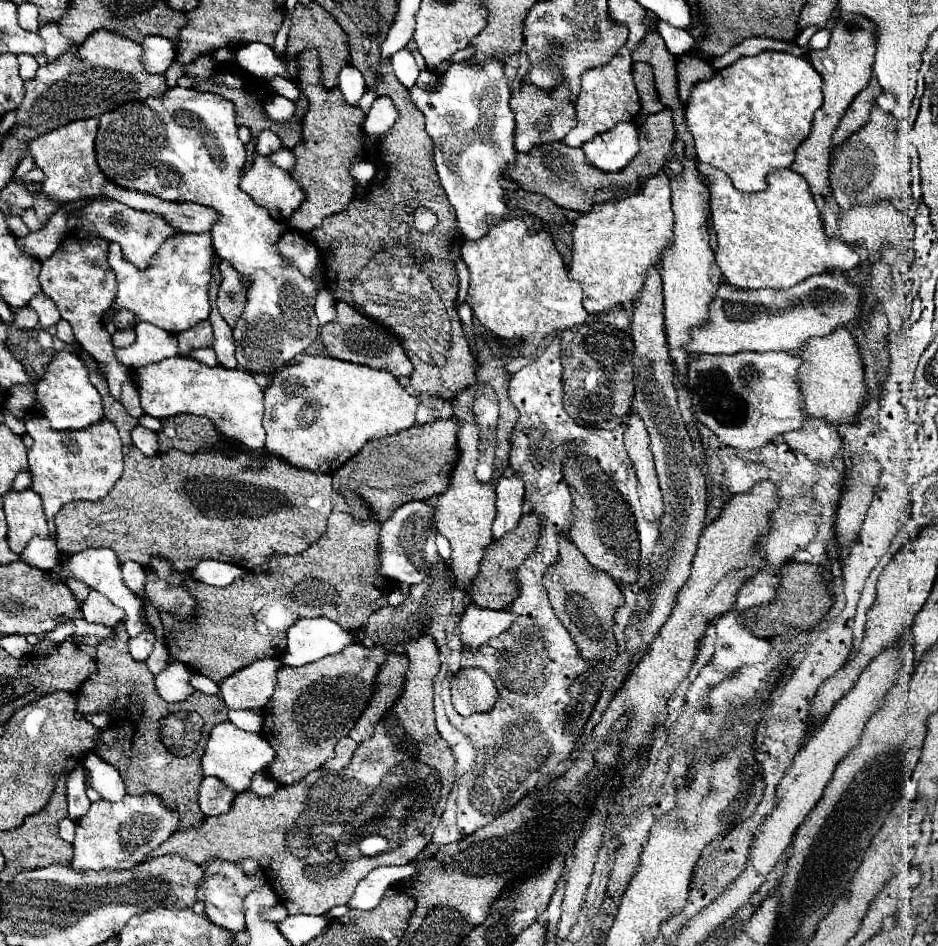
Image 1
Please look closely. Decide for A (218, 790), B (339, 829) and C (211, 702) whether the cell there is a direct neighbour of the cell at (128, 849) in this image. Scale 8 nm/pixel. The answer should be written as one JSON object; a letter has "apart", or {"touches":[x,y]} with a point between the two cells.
{"A":"apart","B":{"touches":[158,846]},"C":{"touches":[161,802]}}

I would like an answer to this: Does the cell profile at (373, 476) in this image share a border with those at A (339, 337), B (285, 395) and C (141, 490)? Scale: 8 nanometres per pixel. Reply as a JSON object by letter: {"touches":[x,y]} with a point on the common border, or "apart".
{"A":"apart","B":{"touches":[373,439]},"C":{"touches":[332,482]}}

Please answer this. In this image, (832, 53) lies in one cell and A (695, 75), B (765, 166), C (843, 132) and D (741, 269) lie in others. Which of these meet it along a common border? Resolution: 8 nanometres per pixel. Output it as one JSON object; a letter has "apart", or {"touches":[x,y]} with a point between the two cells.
{"A":"apart","B":{"touches":[815,111]},"C":{"touches":[847,109]},"D":{"touches":[803,178]}}

